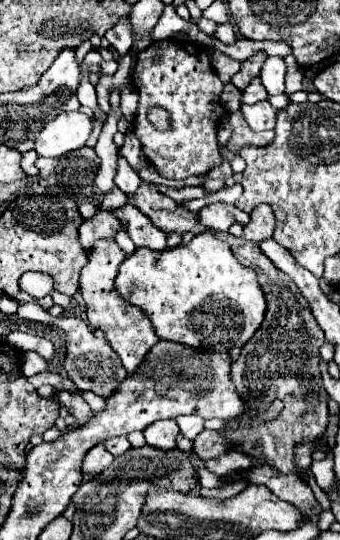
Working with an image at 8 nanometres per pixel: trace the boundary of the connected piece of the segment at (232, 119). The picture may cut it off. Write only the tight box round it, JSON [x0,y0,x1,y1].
[227,111,273,149]

